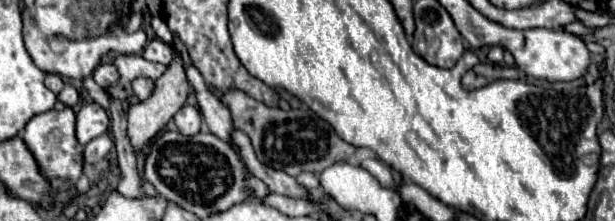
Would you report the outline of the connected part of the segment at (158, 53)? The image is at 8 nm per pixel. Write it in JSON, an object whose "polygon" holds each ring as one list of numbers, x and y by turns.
{"polygon":[[161,39,149,41,143,51,143,57,147,61,155,61,155,63,163,63,163,65,167,65,171,61,171,55,173,55,173,49,167,47,167,43,163,43]]}

